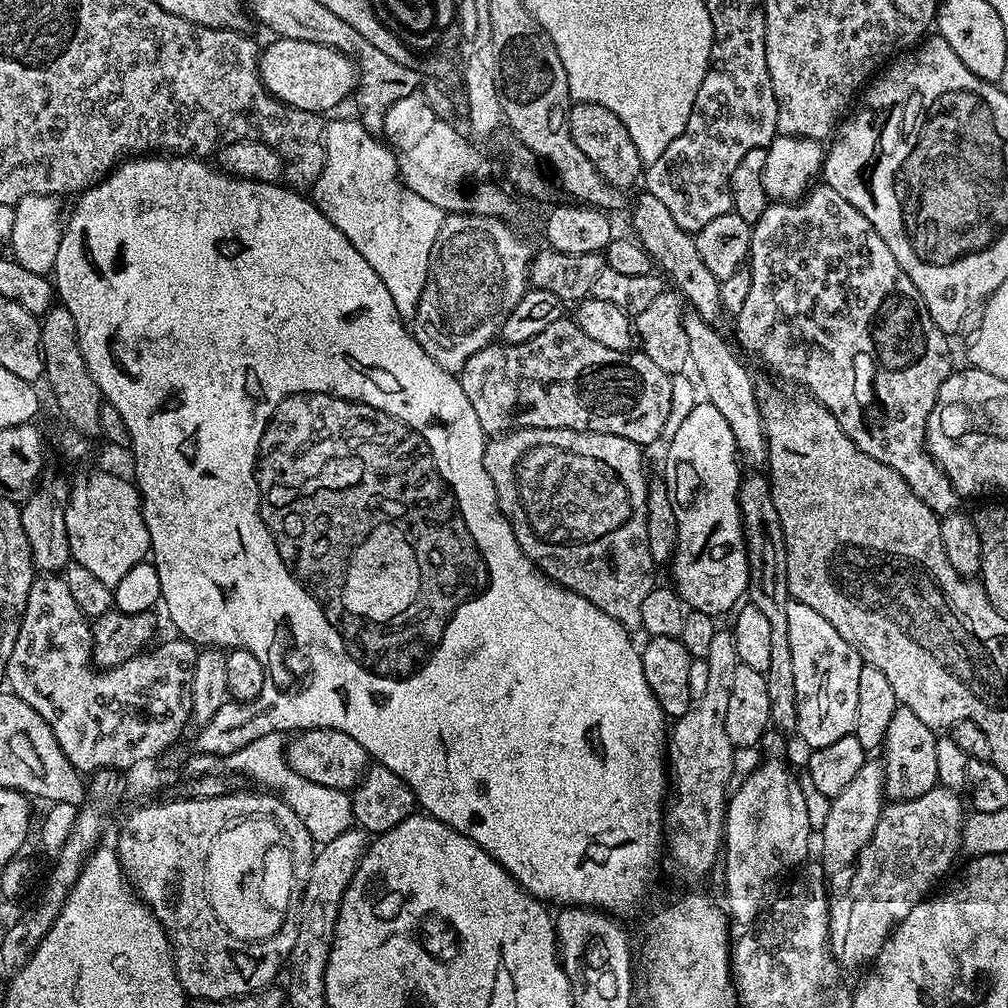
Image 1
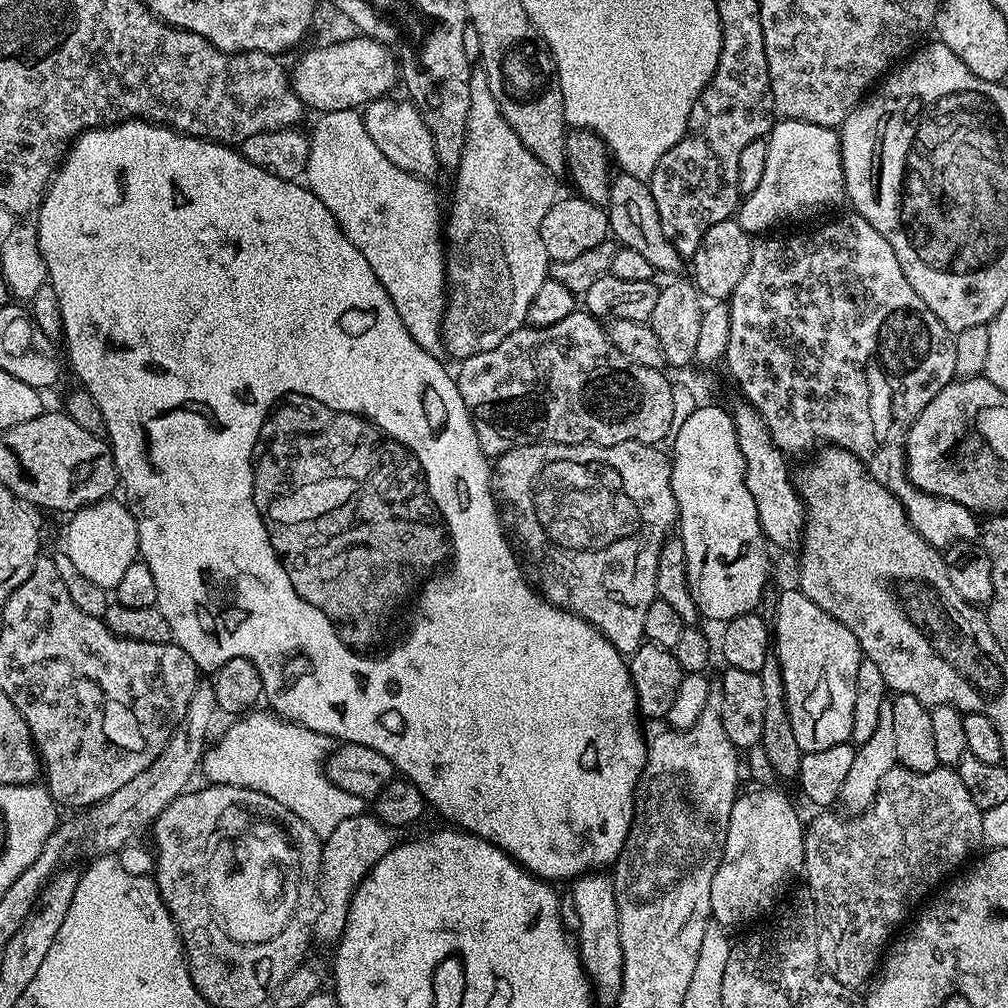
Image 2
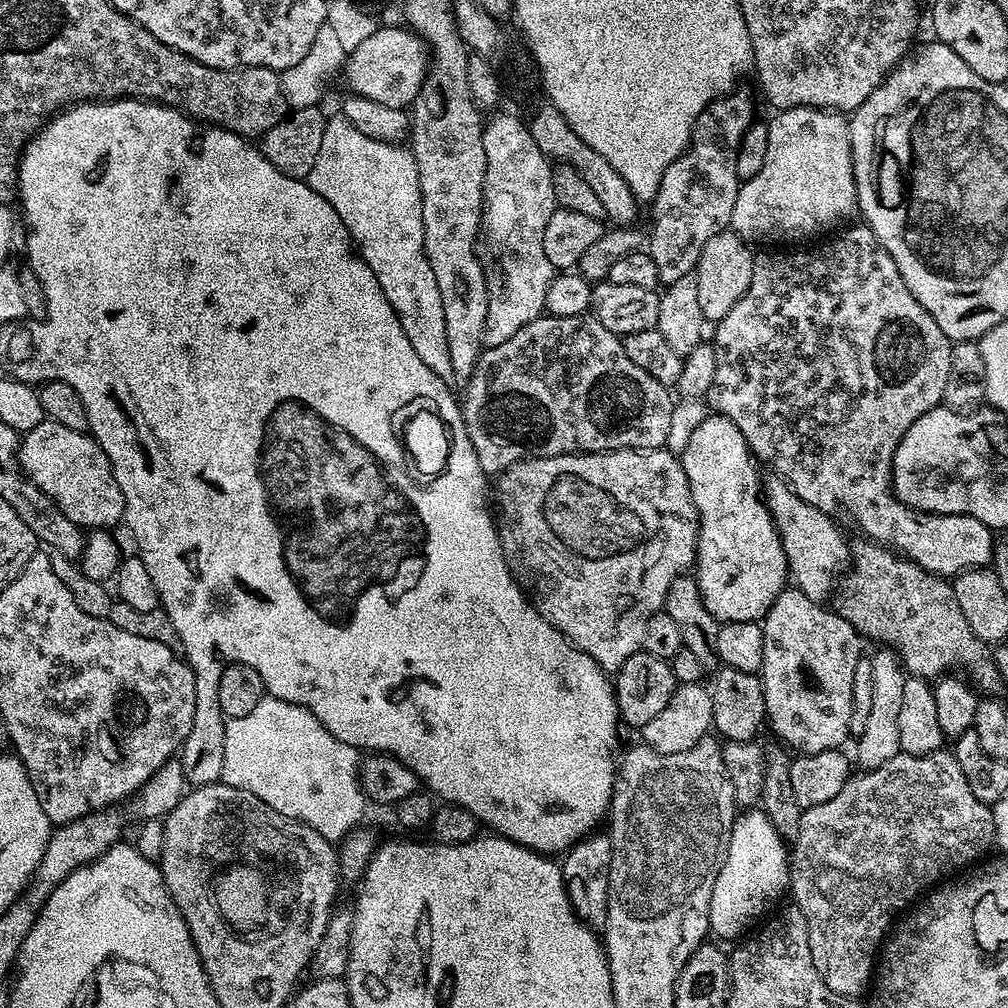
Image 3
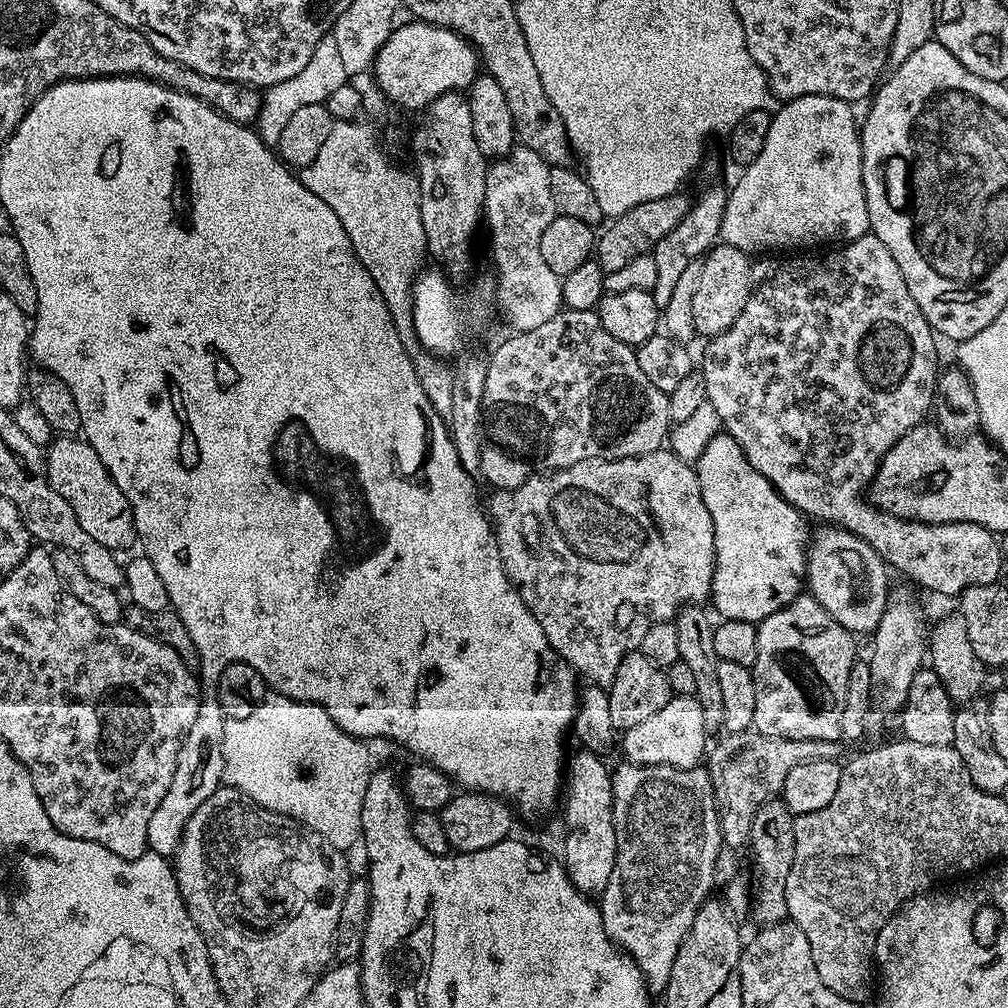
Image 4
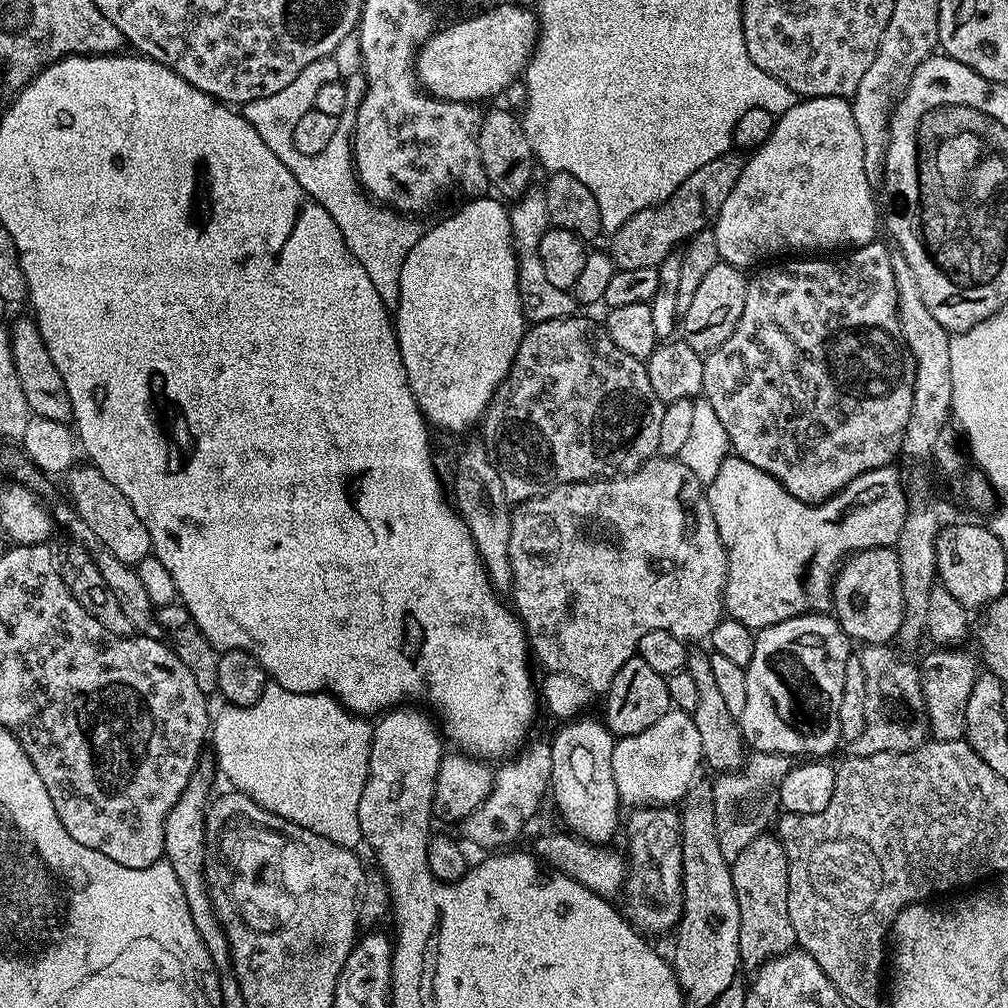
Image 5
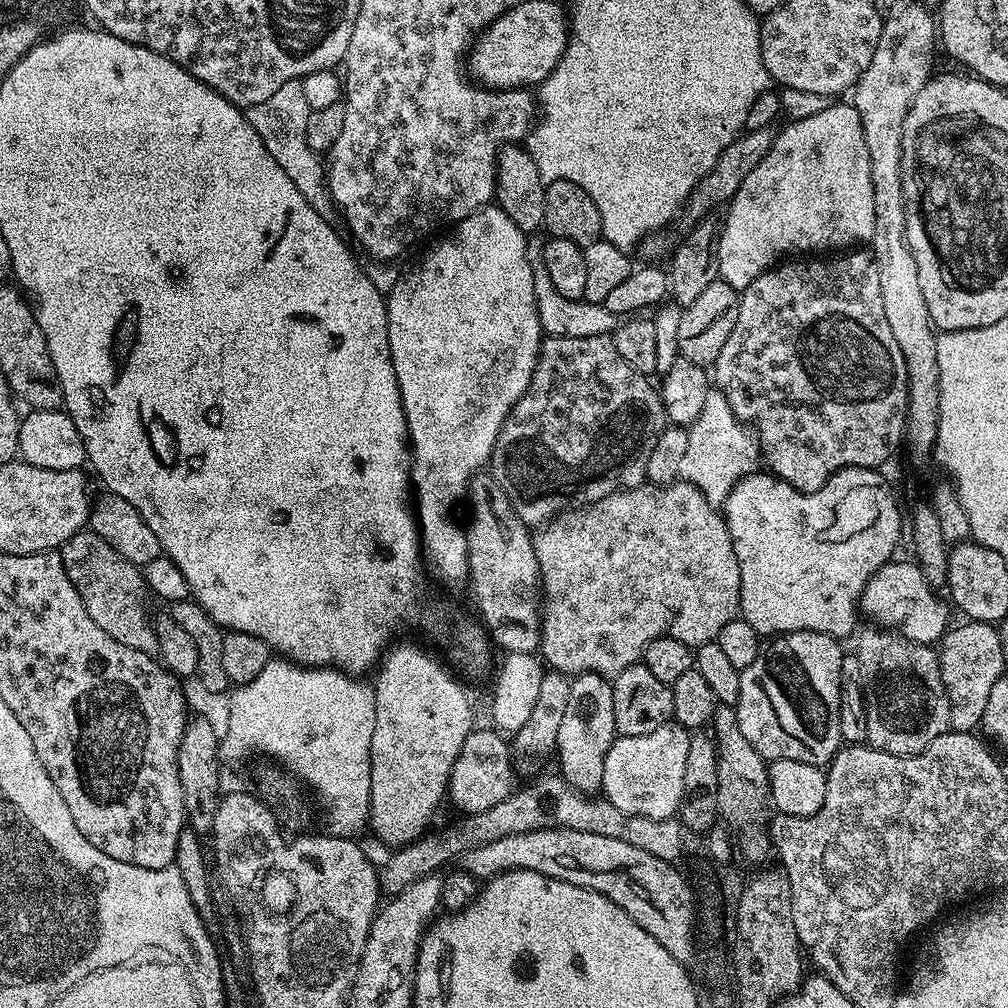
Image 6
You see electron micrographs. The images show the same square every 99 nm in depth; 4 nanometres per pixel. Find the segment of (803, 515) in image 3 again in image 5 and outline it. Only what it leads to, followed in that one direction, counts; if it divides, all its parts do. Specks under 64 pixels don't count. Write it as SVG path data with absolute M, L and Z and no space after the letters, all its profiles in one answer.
M895 547L867 548L843 561L832 581L832 608L849 641L861 640L864 646L895 641L904 621L902 574Z

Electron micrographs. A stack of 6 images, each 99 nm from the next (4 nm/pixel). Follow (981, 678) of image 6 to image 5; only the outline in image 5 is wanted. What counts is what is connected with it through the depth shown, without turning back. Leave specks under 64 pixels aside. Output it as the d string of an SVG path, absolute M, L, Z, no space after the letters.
M940 646L936 652L928 652L924 661L919 661L920 681L924 695L924 709L928 711L928 730L937 740L962 740L966 726L966 704L970 699L970 692L974 690L974 682L978 675L978 660L975 655L963 652L960 646Z

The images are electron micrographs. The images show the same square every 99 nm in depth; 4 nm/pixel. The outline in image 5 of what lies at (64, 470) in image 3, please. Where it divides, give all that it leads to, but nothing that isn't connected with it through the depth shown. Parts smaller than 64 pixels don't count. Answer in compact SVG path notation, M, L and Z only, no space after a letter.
M84 462L81 468L73 466L67 469L66 476L69 496L67 499L82 518L82 522L86 522L90 530L94 530L94 534L106 546L106 550L114 554L114 558L133 566L141 564L150 555L152 543L142 518L134 514L134 506L130 506L126 494L122 494L122 490L118 490L114 482L110 482L88 462Z

